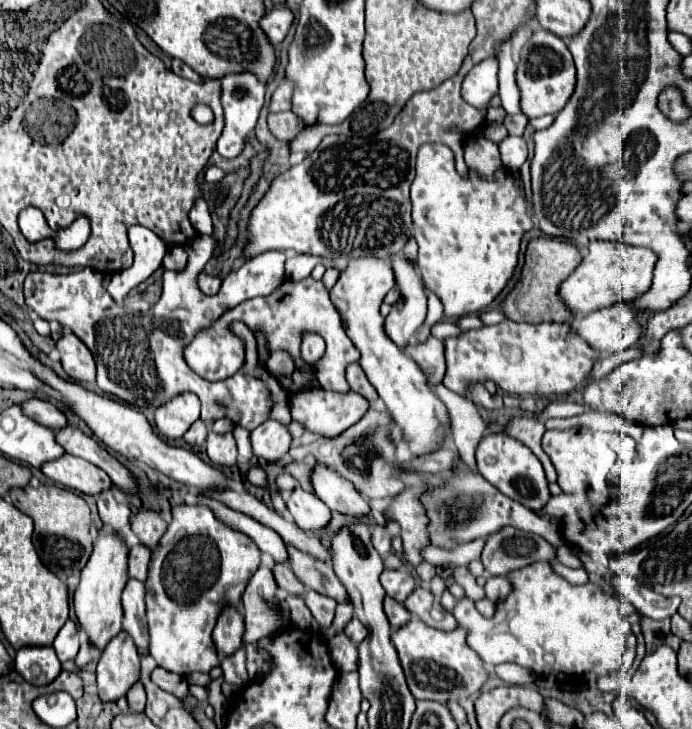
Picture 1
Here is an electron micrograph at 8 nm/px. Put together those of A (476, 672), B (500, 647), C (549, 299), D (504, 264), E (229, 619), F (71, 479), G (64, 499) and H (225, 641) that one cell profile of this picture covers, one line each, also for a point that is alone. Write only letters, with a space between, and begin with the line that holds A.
A
B
C
D
E H
F
G

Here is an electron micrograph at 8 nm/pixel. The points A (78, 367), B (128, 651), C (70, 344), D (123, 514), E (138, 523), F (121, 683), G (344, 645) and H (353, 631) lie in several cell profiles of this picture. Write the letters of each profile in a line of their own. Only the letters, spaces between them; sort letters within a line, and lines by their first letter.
A C
B F
D
E
G
H

